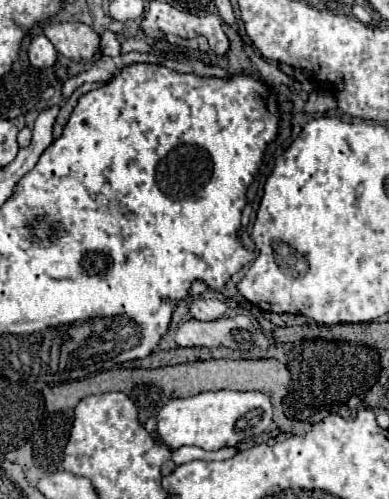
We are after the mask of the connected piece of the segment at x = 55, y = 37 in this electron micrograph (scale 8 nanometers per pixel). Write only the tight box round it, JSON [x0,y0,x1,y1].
[43,22,99,60]

